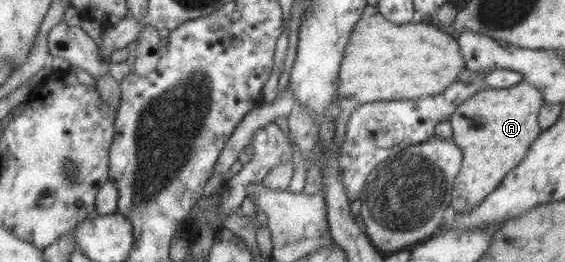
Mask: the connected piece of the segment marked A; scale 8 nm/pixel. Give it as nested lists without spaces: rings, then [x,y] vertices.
[[[524,80],[514,86],[503,89],[483,89],[475,95],[460,103],[449,116],[449,123],[452,129],[453,143],[461,149],[460,168],[453,180],[453,189],[449,198],[449,206],[457,212],[469,212],[477,207],[488,193],[494,191],[499,185],[500,179],[511,171],[512,167],[518,165],[523,159],[527,148],[537,139],[542,132],[537,127],[537,114],[539,108],[544,104],[540,91],[529,85]]]

